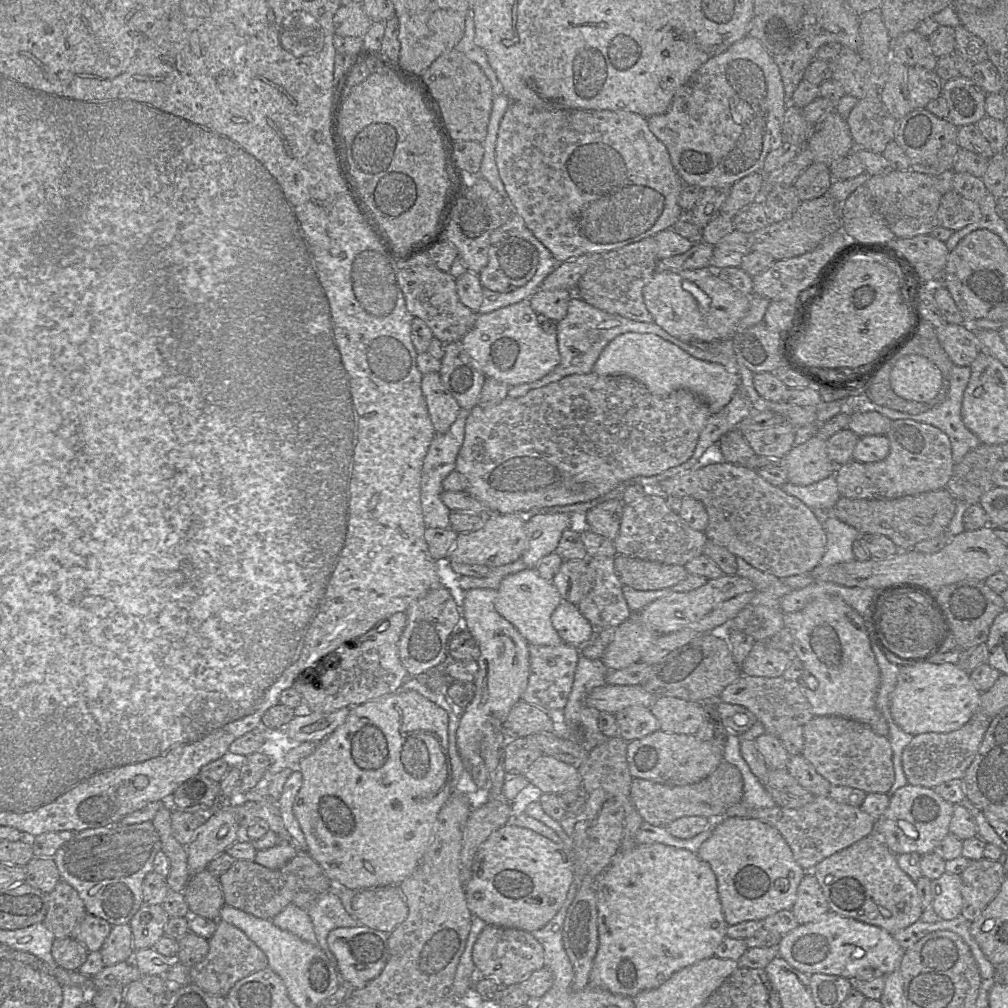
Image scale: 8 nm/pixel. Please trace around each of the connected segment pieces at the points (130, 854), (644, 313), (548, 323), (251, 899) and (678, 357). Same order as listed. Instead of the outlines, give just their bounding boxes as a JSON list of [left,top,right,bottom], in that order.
[[54,821,161,926],[577,237,657,322],[461,299,561,387],[219,850,335,920],[592,332,741,414]]

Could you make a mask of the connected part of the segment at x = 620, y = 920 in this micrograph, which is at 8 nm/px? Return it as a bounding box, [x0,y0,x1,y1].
[589,843,728,997]

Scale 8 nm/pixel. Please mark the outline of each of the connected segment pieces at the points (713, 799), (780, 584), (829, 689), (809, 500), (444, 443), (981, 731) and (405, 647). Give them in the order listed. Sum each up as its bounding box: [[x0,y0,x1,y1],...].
[[631,761,744,827],[736,557,792,608],[784,596,888,737],[781,475,841,511],[421,408,469,528],[902,710,991,788],[398,586,462,677]]

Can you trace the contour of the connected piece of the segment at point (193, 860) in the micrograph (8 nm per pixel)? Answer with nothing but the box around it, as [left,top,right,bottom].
[187,807,238,876]

